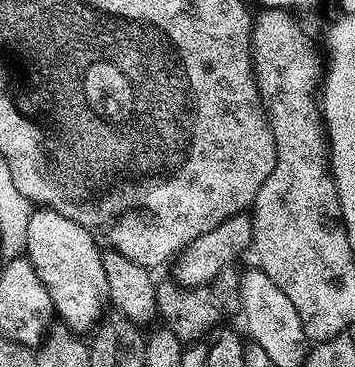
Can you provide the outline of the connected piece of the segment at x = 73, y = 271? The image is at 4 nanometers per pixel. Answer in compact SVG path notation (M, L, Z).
M36 207L29 218L25 255L49 290L54 315L75 332L90 333L103 318L108 303L103 252L91 232L57 210Z

